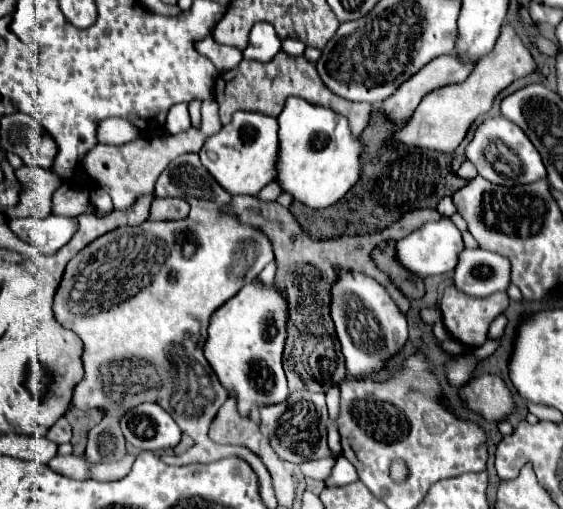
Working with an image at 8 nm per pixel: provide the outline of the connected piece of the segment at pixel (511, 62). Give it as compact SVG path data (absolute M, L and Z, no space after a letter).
M503 25L501 35L497 39L497 45L491 53L487 53L473 69L471 77L467 77L463 83L457 85L445 85L431 93L427 93L419 107L415 109L413 117L395 131L393 139L397 143L403 143L407 147L419 147L419 149L431 149L441 153L453 153L457 145L467 135L467 129L471 123L479 117L483 117L499 91L509 87L515 79L525 77L535 71L535 61L529 53L529 49L523 45L519 35L511 25Z

